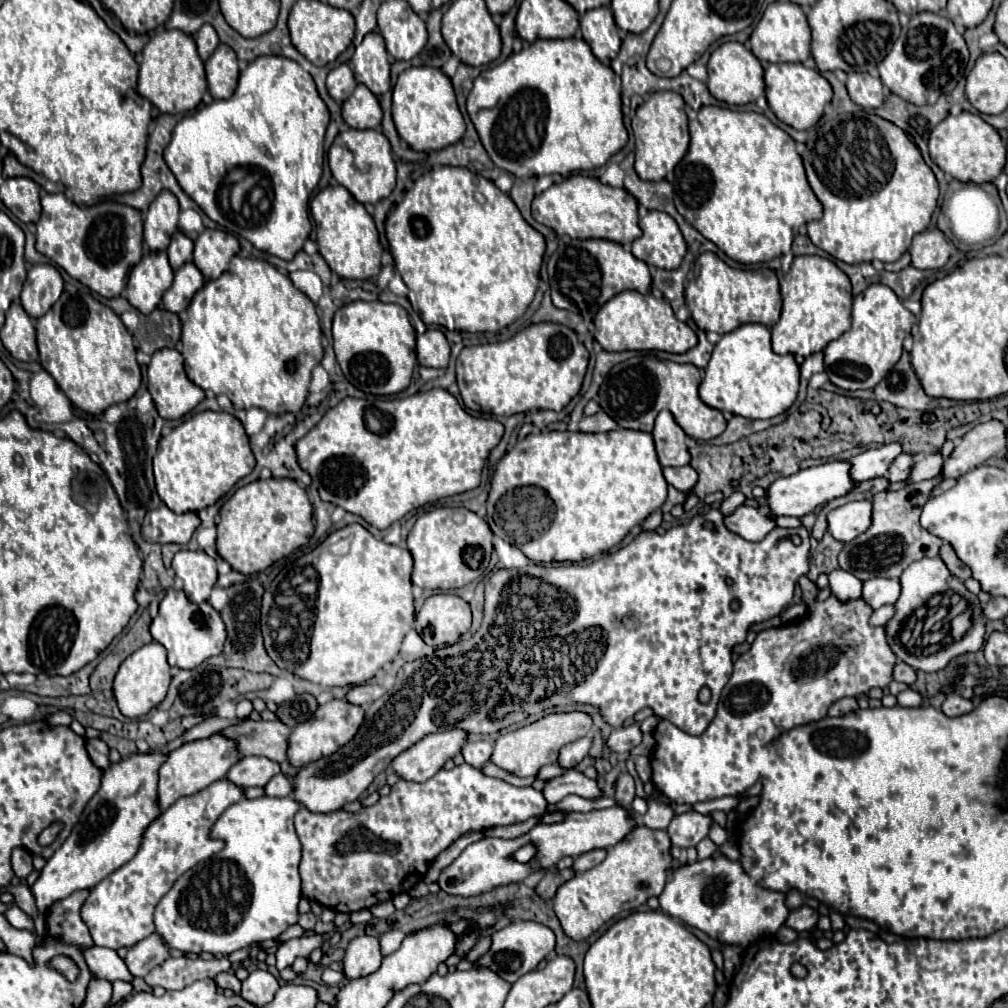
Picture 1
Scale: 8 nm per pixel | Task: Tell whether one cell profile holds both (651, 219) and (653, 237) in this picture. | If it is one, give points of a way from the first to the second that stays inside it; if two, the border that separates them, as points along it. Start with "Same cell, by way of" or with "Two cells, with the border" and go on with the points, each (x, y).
Same cell, by way of (656, 230)

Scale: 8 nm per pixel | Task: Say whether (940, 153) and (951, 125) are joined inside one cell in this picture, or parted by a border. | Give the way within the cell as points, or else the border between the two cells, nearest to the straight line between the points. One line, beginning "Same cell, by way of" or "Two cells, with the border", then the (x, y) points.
Same cell, by way of (944, 148)

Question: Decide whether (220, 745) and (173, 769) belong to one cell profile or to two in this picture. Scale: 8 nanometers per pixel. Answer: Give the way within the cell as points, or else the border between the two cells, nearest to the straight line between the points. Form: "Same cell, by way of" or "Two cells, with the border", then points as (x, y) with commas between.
Same cell, by way of (199, 763)

